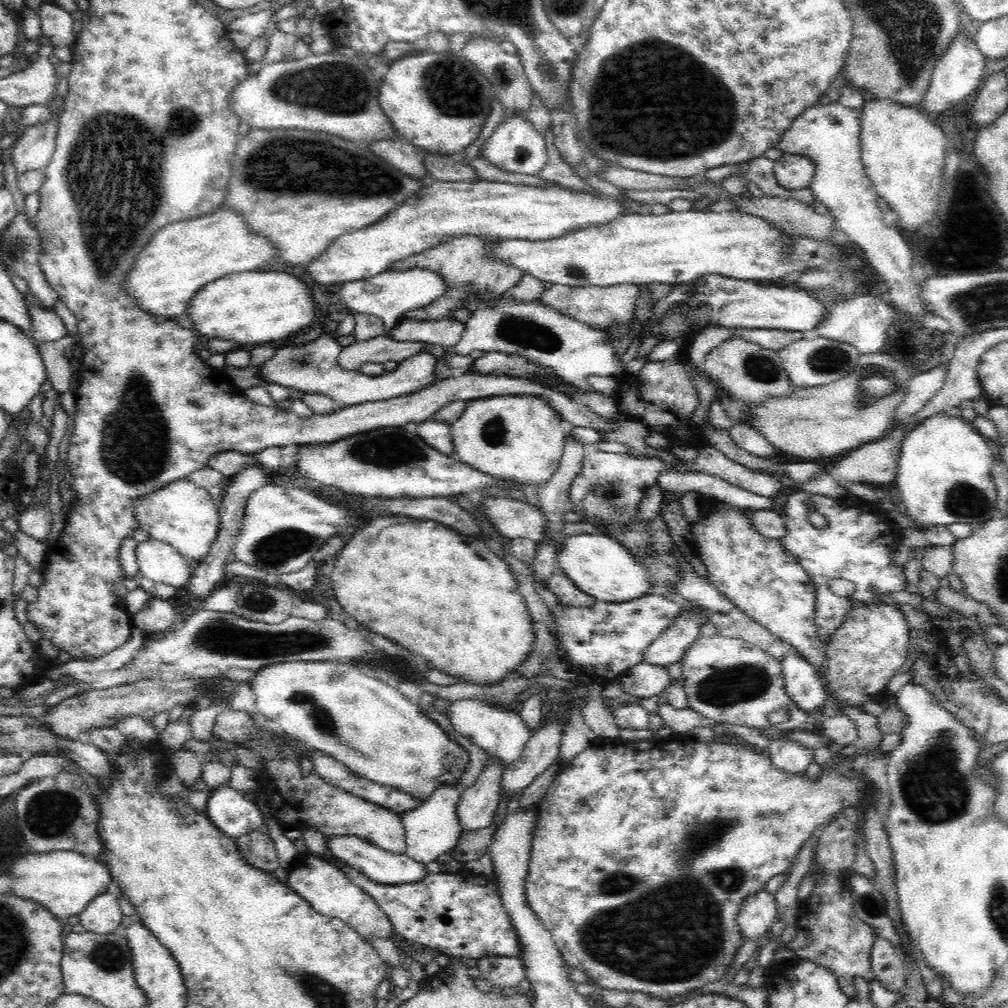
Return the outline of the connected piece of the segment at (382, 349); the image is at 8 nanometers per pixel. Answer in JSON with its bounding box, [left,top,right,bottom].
[338,333,426,371]

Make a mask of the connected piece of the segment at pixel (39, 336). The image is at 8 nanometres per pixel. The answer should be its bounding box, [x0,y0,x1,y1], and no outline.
[28,307,68,343]

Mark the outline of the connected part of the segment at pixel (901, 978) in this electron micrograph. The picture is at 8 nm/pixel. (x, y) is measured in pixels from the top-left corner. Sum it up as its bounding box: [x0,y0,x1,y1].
[871,937,906,991]

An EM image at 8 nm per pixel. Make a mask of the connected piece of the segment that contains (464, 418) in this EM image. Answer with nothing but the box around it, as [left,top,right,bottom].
[451,394,568,490]

